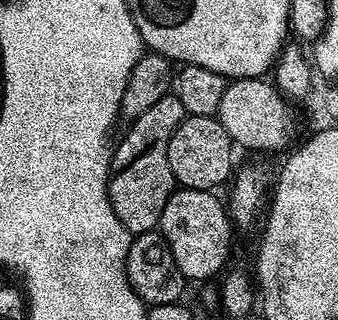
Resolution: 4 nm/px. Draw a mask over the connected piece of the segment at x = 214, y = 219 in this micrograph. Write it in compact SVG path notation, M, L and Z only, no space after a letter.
M174 189L161 217L159 233L167 240L171 256L175 256L175 264L179 264L179 272L183 272L186 280L194 278L198 284L213 280L217 273L220 275L226 269L225 261L229 258L229 245L235 233L226 203L222 199L220 202L217 196L208 190Z

